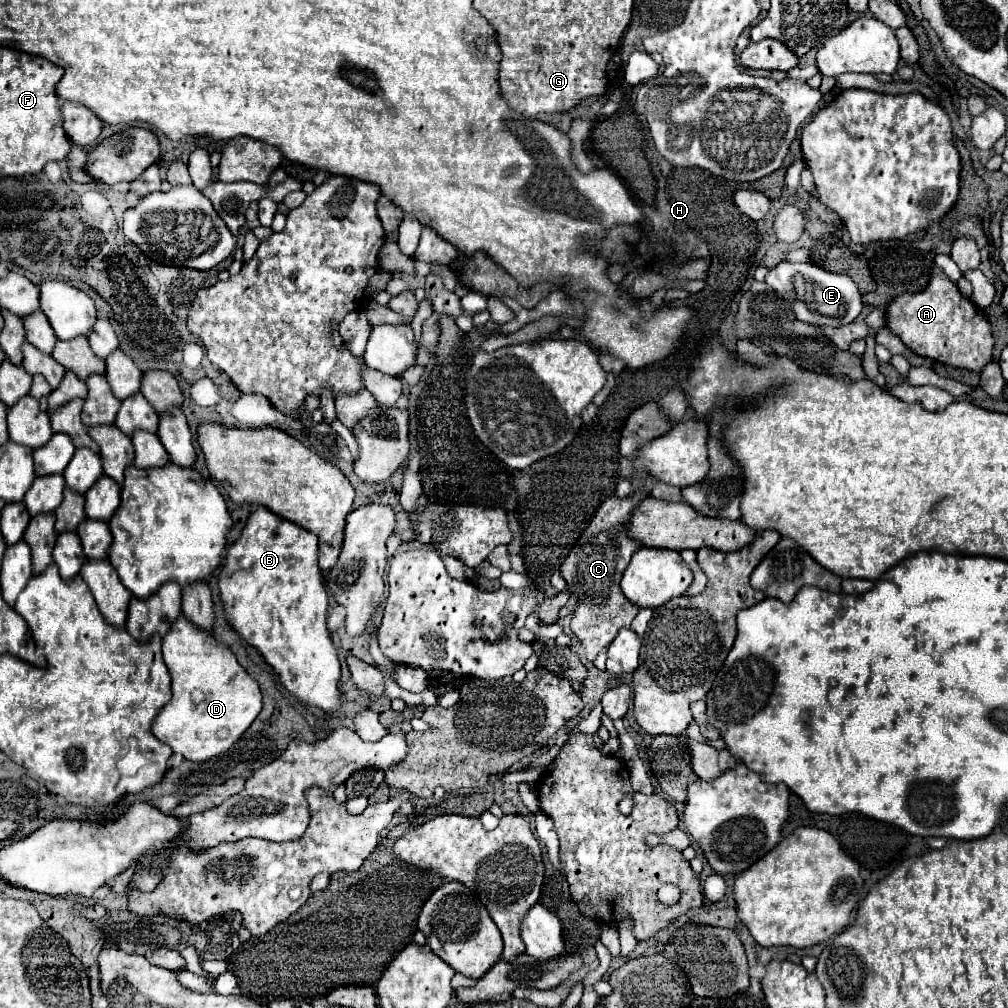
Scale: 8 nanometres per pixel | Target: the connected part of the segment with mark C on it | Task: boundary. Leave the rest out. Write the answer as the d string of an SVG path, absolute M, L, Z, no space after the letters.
M636 492L632 498L608 498L598 508L594 520L560 566L562 578L568 584L568 592L578 598L570 628L582 644L584 656L590 662L594 662L596 656L610 646L620 628L630 628L630 622L638 614L638 606L630 604L630 600L626 600L626 596L622 594L620 578L632 558L632 552L640 548L640 542L626 536L624 520L630 516L634 506L638 506L640 500L646 496L646 492Z

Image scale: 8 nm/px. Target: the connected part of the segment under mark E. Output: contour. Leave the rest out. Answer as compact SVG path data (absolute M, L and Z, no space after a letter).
M780 262L774 266L768 276L766 284L770 284L794 310L796 318L816 326L844 326L854 322L862 308L862 294L854 280L846 274L826 272L814 264L794 264L794 262Z

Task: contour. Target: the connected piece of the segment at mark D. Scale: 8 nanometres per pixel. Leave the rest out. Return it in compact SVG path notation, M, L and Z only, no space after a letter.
M184 614L162 638L162 656L172 676L172 698L156 714L152 734L192 762L204 762L226 752L260 714L258 682L246 674L224 642L214 638L212 632L194 628Z

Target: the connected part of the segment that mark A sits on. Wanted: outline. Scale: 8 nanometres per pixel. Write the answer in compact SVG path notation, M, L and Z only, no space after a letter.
M938 266L932 268L926 290L896 296L884 314L890 332L896 334L918 356L972 372L980 372L992 360L994 338L988 318L970 298L960 294L956 282L952 282Z

